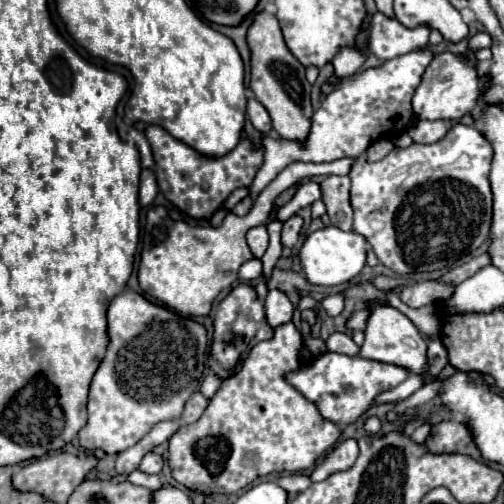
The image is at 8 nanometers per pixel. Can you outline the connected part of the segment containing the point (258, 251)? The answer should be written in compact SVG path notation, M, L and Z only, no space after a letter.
M264 226L250 228L246 232L246 240L248 240L248 246L250 246L250 250L252 250L252 254L256 258L260 258L266 252L266 248L268 248L268 232L266 232Z

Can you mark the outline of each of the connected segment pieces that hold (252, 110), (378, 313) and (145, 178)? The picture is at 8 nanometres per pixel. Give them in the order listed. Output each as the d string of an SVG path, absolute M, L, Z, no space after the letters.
M250 98L250 100L248 100L248 106L246 106L246 116L248 116L248 120L252 122L252 126L254 126L258 132L268 134L268 132L272 130L270 116L268 116L266 108L264 108L258 100L254 100L254 98Z
M368 302L366 308L370 310L370 316L364 330L366 338L360 348L360 356L386 362L386 364L404 366L412 374L424 374L426 372L426 340L420 336L416 326L400 310L384 302Z
M144 168L142 174L140 174L140 185L139 185L139 204L142 206L150 206L152 200L156 198L156 178L154 178L154 172Z

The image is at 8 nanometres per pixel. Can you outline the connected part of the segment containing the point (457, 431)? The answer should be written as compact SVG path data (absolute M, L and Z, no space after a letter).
M448 420L448 422L440 422L440 424L432 426L432 432L424 444L434 454L458 452L458 454L468 454L478 462L486 462L482 458L478 446L474 444L474 436L472 436L470 428L464 422Z

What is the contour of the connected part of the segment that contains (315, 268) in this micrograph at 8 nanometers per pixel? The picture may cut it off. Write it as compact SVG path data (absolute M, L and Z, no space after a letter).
M326 226L312 232L304 240L298 252L298 258L308 282L320 284L320 286L336 286L336 284L346 284L348 280L360 274L362 266L366 264L366 250L368 250L368 244L360 234L344 232L336 226Z

